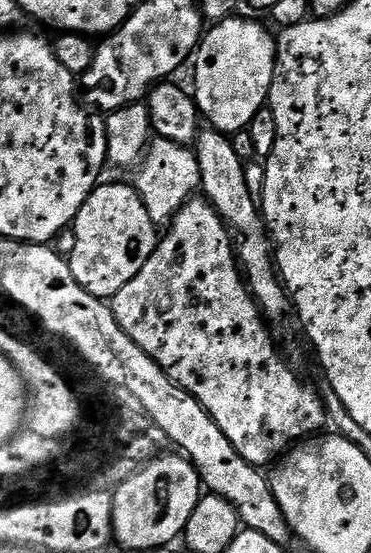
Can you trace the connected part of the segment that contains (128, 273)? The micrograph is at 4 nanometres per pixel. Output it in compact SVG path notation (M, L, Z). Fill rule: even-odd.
M105 181L83 201L83 209L79 209L71 228L72 235L73 252L68 252L67 258L75 281L96 299L109 301L147 265L147 257L157 247L159 227L147 214L147 205L143 205L136 186Z

